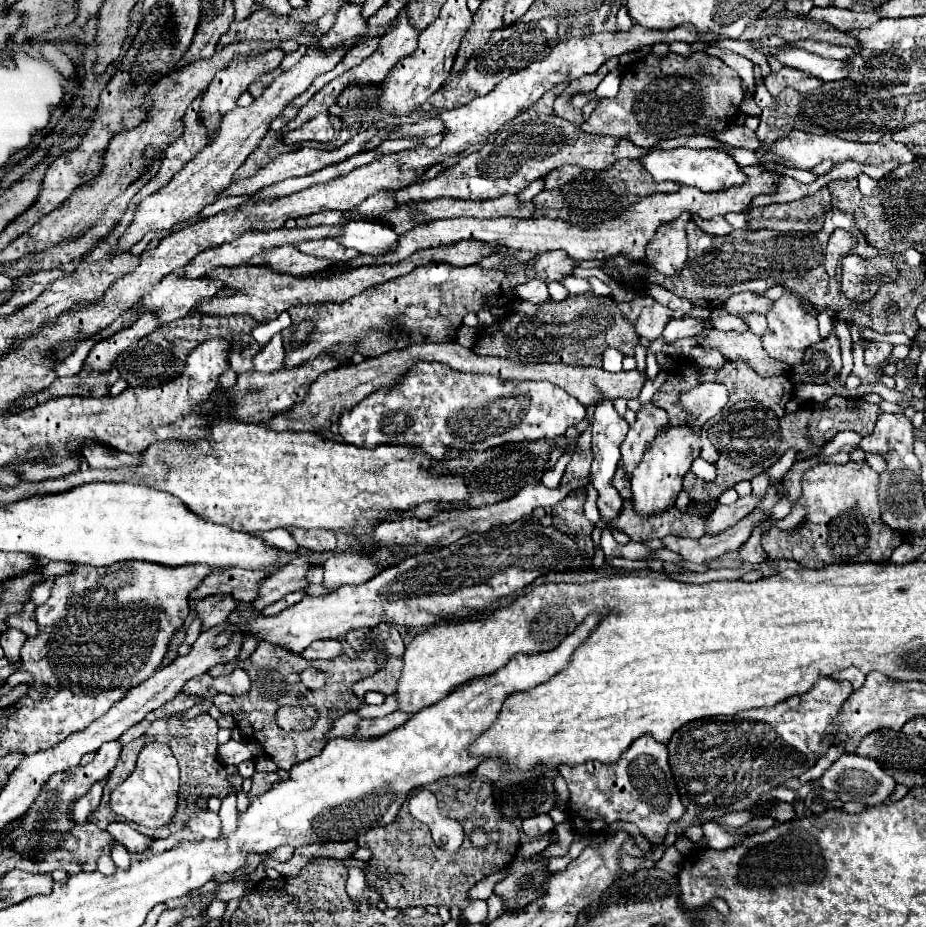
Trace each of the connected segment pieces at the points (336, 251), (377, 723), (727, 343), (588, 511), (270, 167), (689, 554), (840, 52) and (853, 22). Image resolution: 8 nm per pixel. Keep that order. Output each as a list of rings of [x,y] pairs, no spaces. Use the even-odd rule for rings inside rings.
[[[329,238],[327,240],[317,240],[317,242],[301,242],[301,244],[295,244],[295,248],[305,252],[305,254],[329,258],[329,260],[335,260],[335,262],[349,262],[351,258],[359,256],[357,250],[345,248],[339,242],[329,240]]]
[[[401,710],[383,716],[383,718],[365,718],[359,724],[359,730],[355,732],[355,736],[365,736],[365,738],[375,738],[381,734],[387,734],[399,726],[403,726],[403,722],[409,720],[409,714],[403,714]]]
[[[709,330],[705,338],[699,338],[699,346],[709,350],[717,348],[727,360],[731,362],[745,362],[749,364],[759,376],[779,376],[789,374],[789,366],[783,362],[777,362],[767,356],[767,352],[761,346],[761,338],[753,332],[719,332]]]
[[[590,484],[586,488],[587,500],[584,504],[584,514],[588,519],[595,521],[595,519],[600,519],[599,510],[596,506],[596,500],[598,498],[598,493],[596,489]]]
[[[369,128],[369,130],[365,130],[365,132],[361,132],[361,134],[357,134],[353,140],[349,140],[347,144],[343,144],[341,148],[337,148],[337,150],[321,150],[321,148],[301,148],[301,150],[295,150],[295,152],[287,152],[287,154],[281,154],[281,156],[277,156],[273,162],[269,162],[265,168],[261,168],[253,178],[249,178],[249,180],[235,180],[223,194],[219,194],[219,198],[223,198],[223,196],[239,196],[239,194],[255,194],[255,192],[259,192],[261,188],[265,188],[265,186],[271,186],[271,184],[277,184],[277,182],[281,182],[281,180],[285,180],[285,178],[291,178],[291,176],[307,176],[307,174],[311,174],[311,172],[317,172],[317,170],[321,170],[321,168],[325,168],[325,166],[331,166],[331,164],[337,164],[337,162],[343,162],[345,158],[349,158],[349,156],[353,156],[353,154],[357,154],[357,152],[361,152],[363,150],[363,144],[367,142],[367,140],[371,140],[373,136],[387,136],[389,134],[389,130],[391,128],[385,128],[385,130],[377,130],[377,128]]]
[[[753,510],[747,518],[741,518],[735,526],[731,526],[731,530],[723,530],[723,534],[701,536],[697,540],[679,538],[679,536],[665,536],[661,542],[665,544],[665,548],[679,554],[683,560],[703,564],[707,560],[715,560],[715,558],[723,556],[725,552],[737,550],[743,542],[749,540],[753,528],[759,522],[769,520],[769,516],[771,514],[765,510]]]
[[[799,40],[799,42],[791,42],[785,44],[789,48],[803,48],[811,54],[819,54],[823,58],[835,58],[835,60],[847,60],[851,56],[855,56],[859,52],[857,48],[849,48],[849,46],[837,46],[837,44],[827,44],[827,42],[811,42],[811,40]]]
[[[835,6],[829,8],[813,8],[809,12],[811,20],[825,20],[833,26],[837,26],[839,30],[859,30],[859,28],[867,28],[871,24],[875,24],[879,20],[879,14],[875,12],[851,12],[851,10],[839,10]]]

